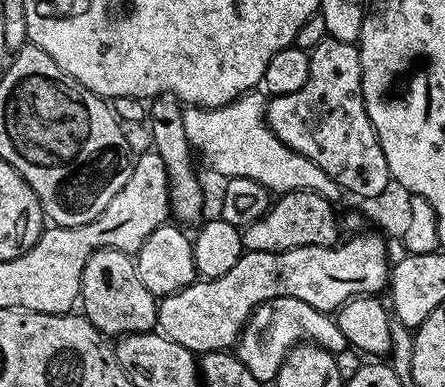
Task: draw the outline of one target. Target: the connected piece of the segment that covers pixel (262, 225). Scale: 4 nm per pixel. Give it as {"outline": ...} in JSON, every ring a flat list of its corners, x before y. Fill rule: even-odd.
{"outline":[[284,192,272,203,268,210,257,222,242,229,243,246,249,252,284,252,297,246,325,246,332,247,340,243,341,220,335,217,336,205,331,204,321,194,316,192]]}

